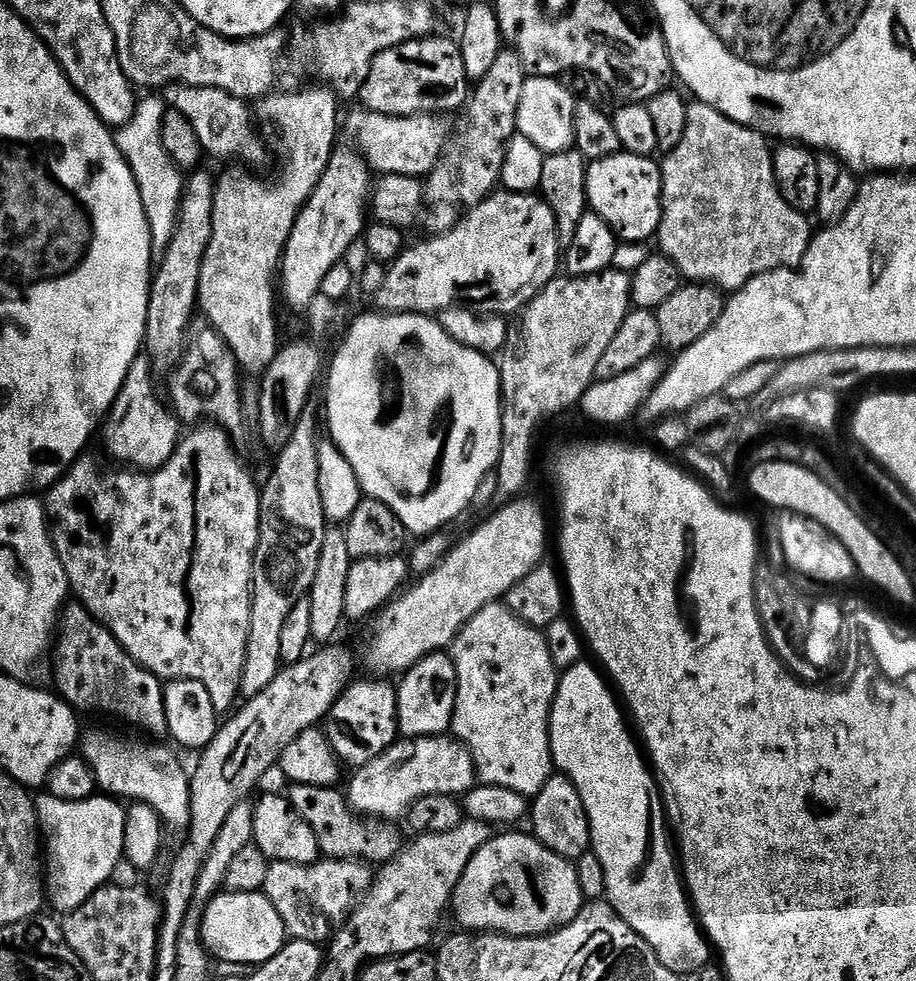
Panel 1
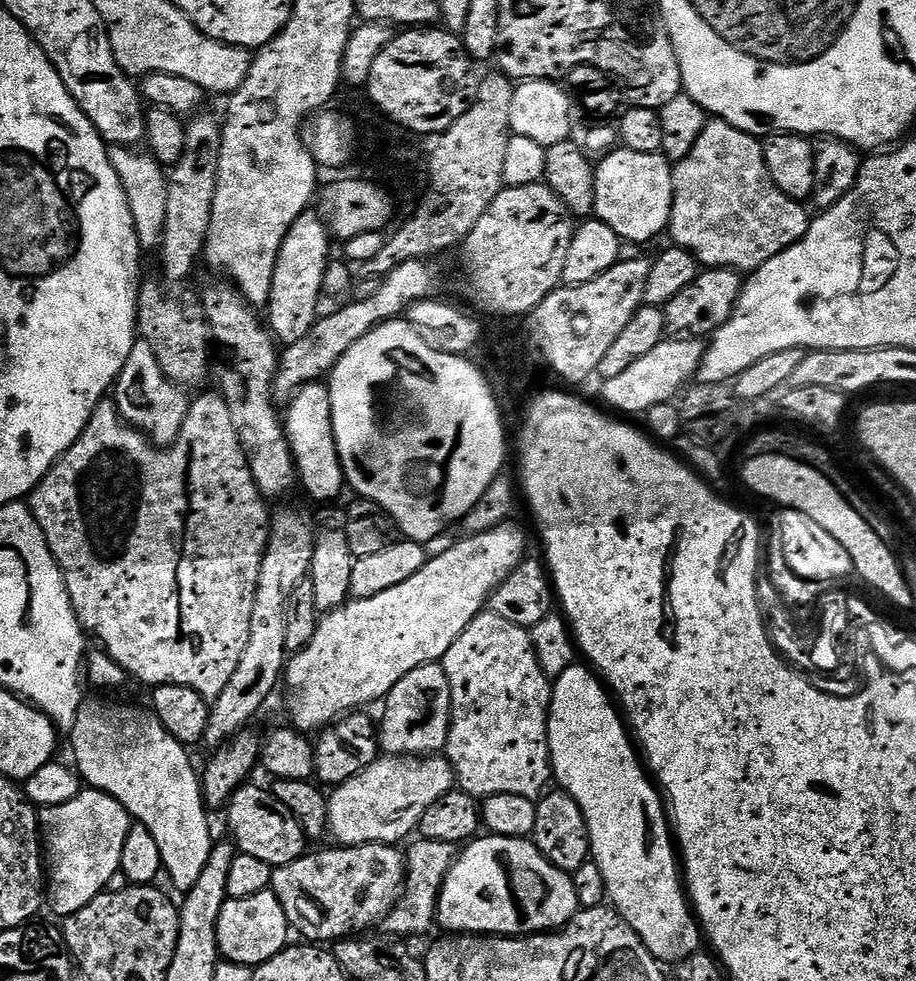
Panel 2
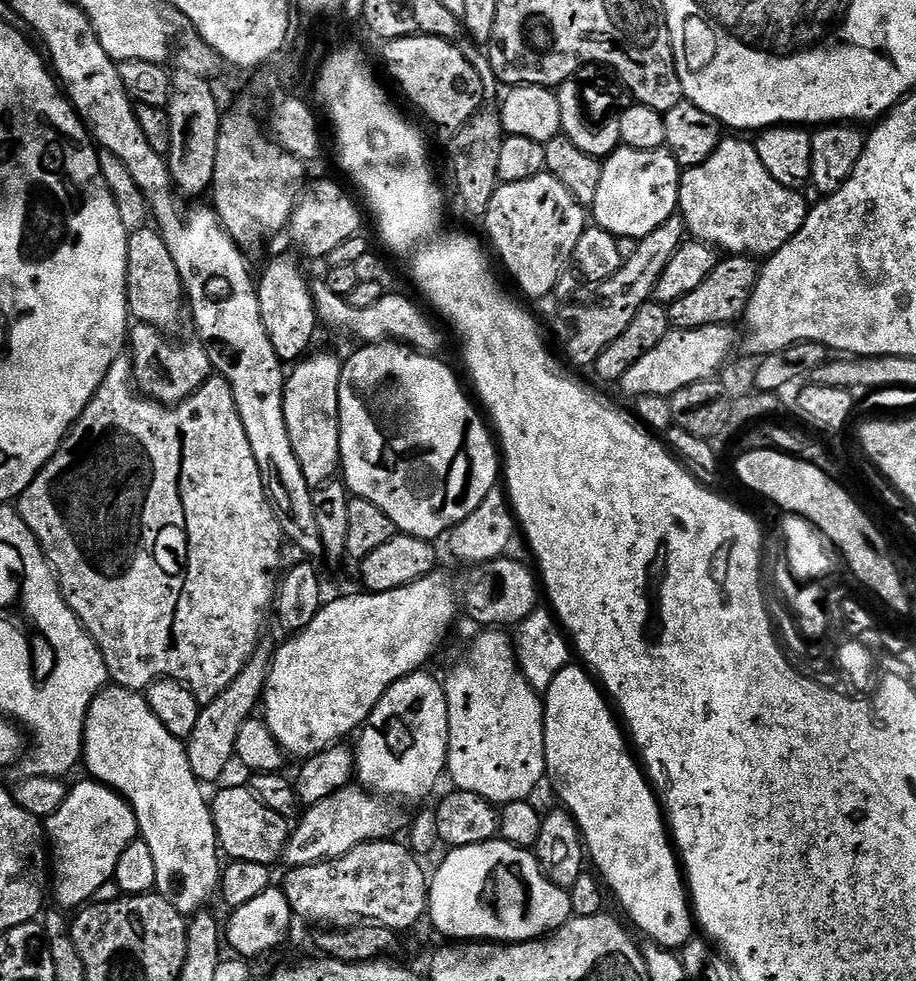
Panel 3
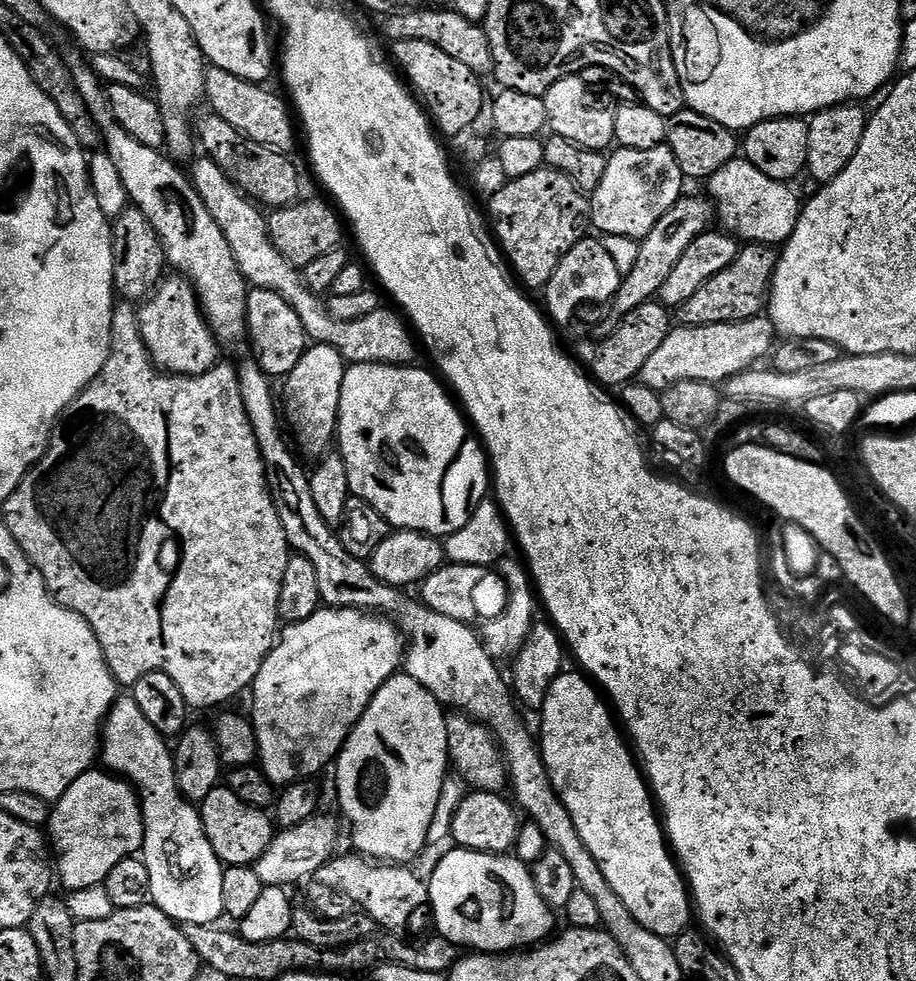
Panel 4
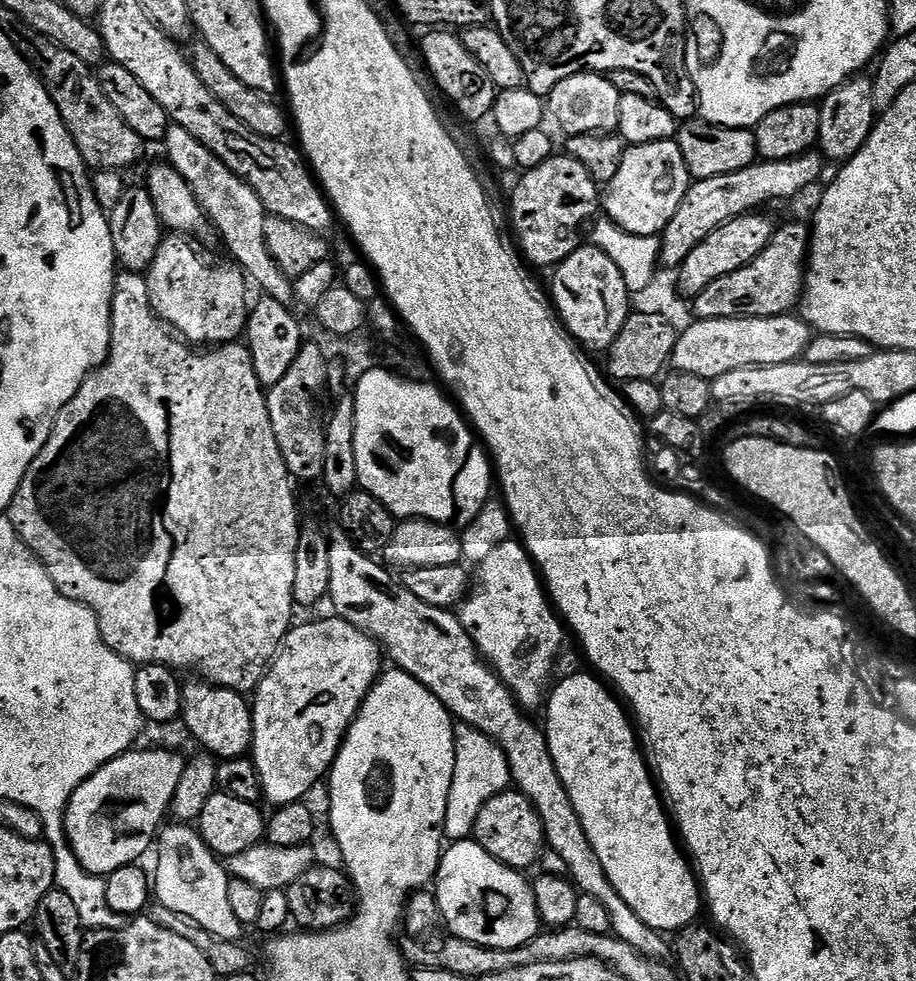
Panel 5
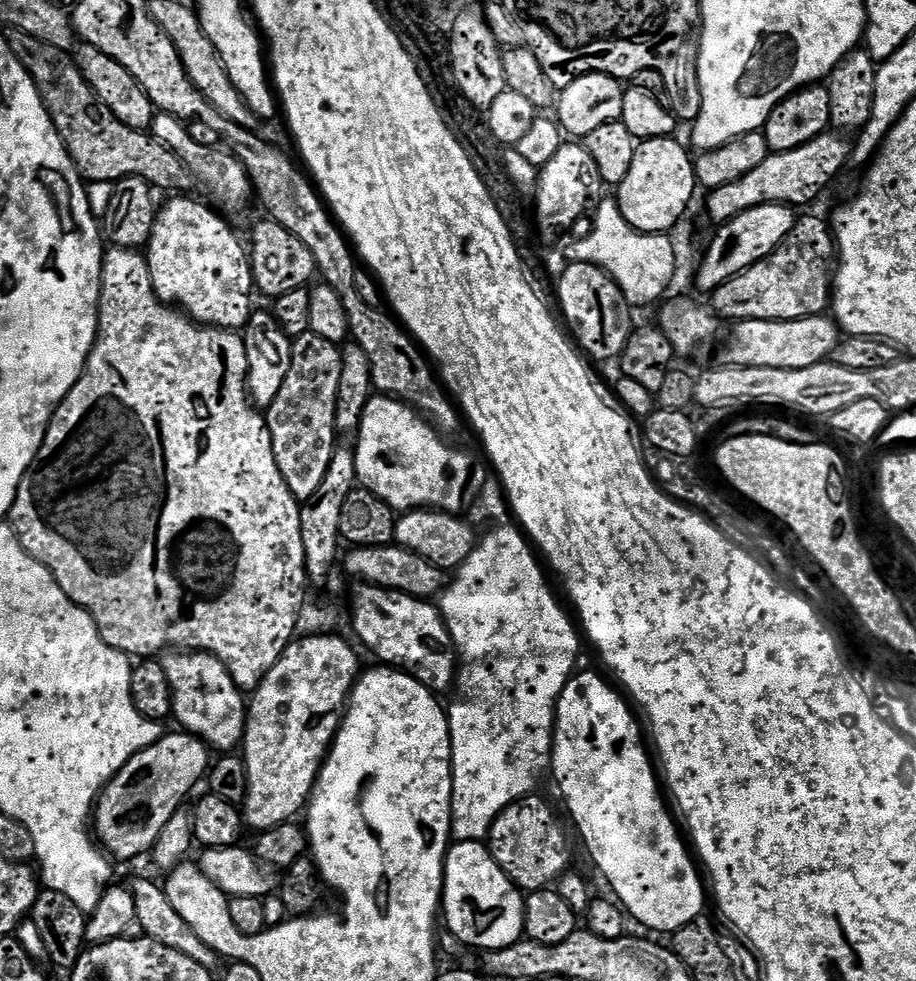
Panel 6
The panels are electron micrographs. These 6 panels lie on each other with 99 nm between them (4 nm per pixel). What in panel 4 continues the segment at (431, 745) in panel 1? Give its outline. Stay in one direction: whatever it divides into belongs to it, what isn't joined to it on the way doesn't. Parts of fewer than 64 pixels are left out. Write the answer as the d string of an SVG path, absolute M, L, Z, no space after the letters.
M317 814L293 828L277 831L266 854L262 854L262 858L254 865L258 878L262 878L262 882L269 888L288 888L292 884L302 883L303 880L311 881L316 871L333 859L339 840L339 826L323 814Z

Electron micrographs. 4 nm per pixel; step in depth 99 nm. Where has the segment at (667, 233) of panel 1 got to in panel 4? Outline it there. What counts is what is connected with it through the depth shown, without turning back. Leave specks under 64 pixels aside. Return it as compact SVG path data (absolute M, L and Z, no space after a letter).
M746 158L731 160L706 181L715 215L725 229L744 242L783 245L794 234L800 221L802 200L796 197L791 183L775 180Z

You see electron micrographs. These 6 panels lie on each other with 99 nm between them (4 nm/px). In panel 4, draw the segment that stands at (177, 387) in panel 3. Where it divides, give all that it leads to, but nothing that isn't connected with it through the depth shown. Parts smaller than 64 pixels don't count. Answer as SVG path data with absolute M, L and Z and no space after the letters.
M176 274L178 276L169 275L167 278L160 281L158 287L151 293L148 305L145 306L141 312L138 312L138 323L140 325L140 335L144 338L144 344L147 345L149 352L156 362L170 374L183 374L185 376L197 376L203 372L209 372L212 368L216 367L217 364L221 363L222 356L220 356L220 348L222 349L221 341L218 339L215 332L212 331L212 325L208 322L208 317L201 305L200 294L196 291L195 283L187 275Z

